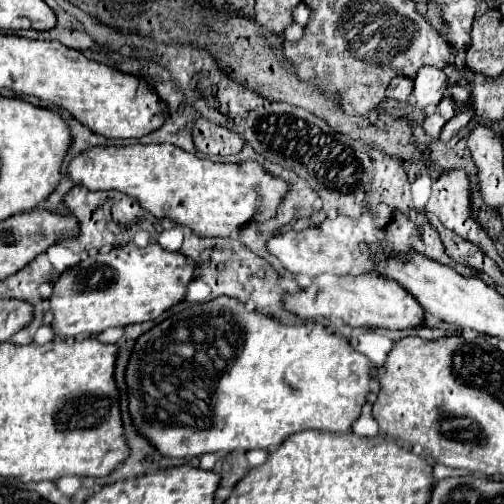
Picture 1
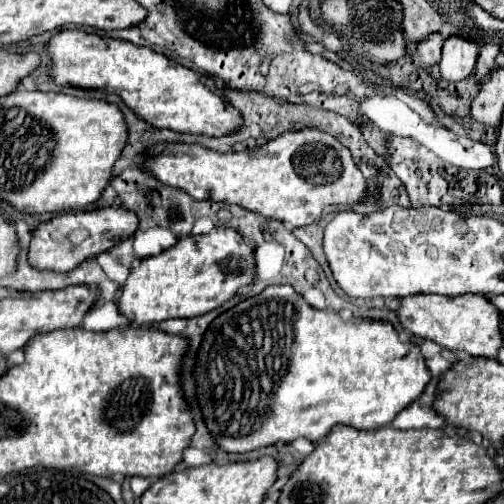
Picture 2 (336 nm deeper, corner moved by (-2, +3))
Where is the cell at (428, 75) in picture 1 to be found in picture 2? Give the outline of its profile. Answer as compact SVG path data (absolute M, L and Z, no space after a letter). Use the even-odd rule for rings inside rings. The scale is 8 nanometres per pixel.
M447 38L443 42L441 62L439 62L439 76L445 82L459 82L467 78L477 62L477 46L463 38Z

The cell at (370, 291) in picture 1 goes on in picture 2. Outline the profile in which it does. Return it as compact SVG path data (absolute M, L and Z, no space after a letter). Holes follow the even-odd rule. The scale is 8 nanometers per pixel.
M415 294L415 298L397 298L399 308L395 310L397 318L401 320L401 326L413 332L419 338L433 340L435 344L453 350L453 352L467 352L471 356L487 356L487 358L497 358L497 350L503 346L501 338L501 312L487 302L485 296L481 294L461 294L459 298L443 298L441 294Z

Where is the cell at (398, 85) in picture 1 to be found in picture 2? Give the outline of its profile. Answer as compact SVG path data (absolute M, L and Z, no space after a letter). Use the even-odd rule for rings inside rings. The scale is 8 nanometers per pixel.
M431 34L427 36L419 46L417 52L413 54L413 64L425 70L431 70L441 56L441 46L443 46L443 38L439 34Z

